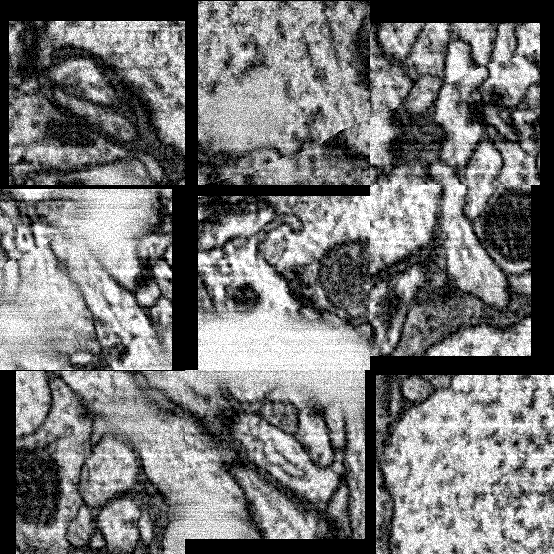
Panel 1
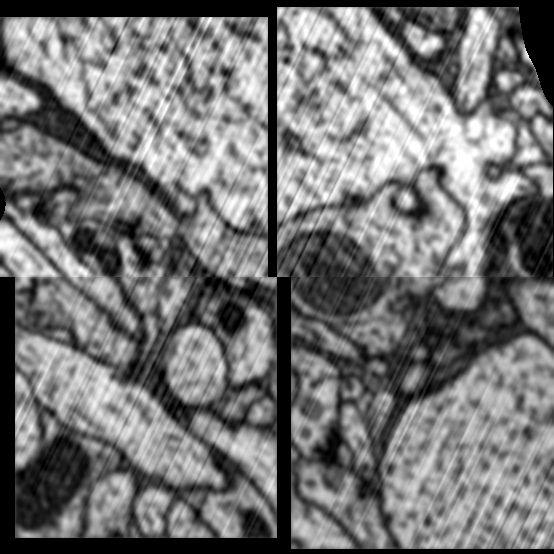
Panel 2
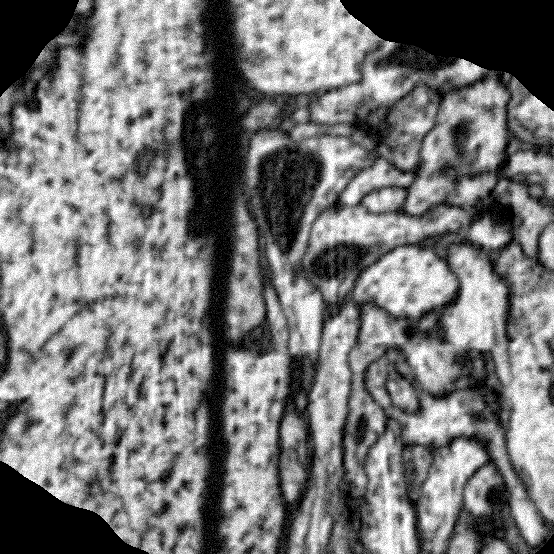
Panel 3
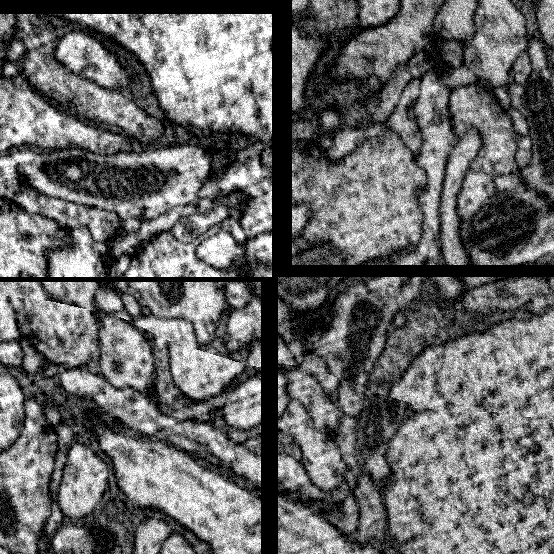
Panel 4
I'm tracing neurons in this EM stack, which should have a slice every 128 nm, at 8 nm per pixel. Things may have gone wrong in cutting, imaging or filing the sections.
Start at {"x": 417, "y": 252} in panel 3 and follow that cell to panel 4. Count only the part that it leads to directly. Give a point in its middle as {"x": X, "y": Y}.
{"x": 204, "y": 361}

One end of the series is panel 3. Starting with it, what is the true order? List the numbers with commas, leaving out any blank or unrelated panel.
3, 2, 1, 4

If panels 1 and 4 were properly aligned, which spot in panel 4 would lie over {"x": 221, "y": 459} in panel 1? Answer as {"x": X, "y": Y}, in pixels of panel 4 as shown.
{"x": 210, "y": 492}

